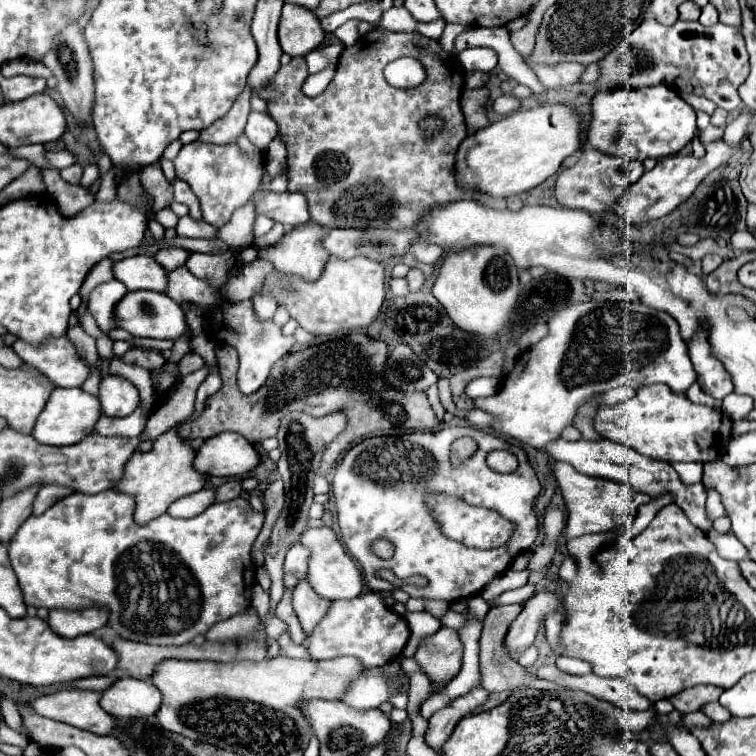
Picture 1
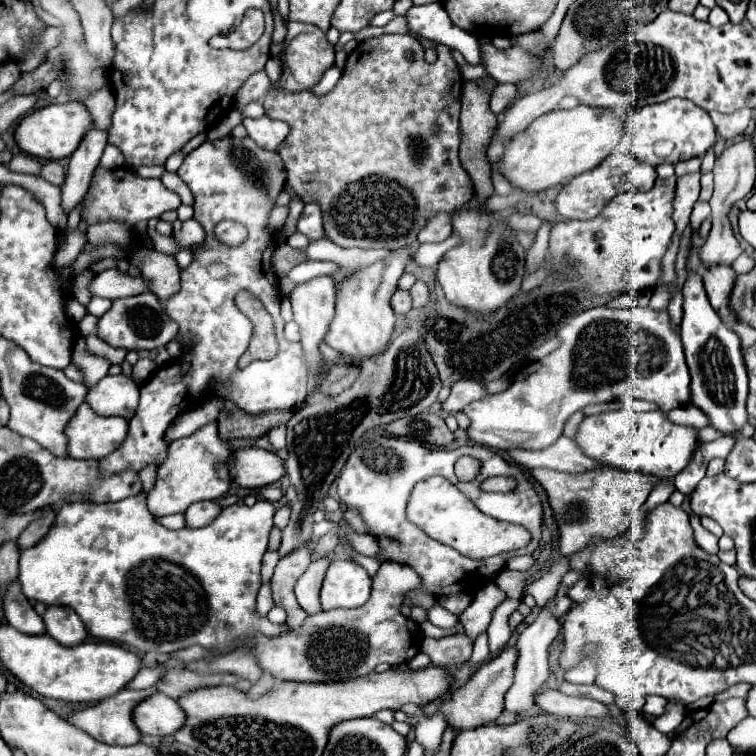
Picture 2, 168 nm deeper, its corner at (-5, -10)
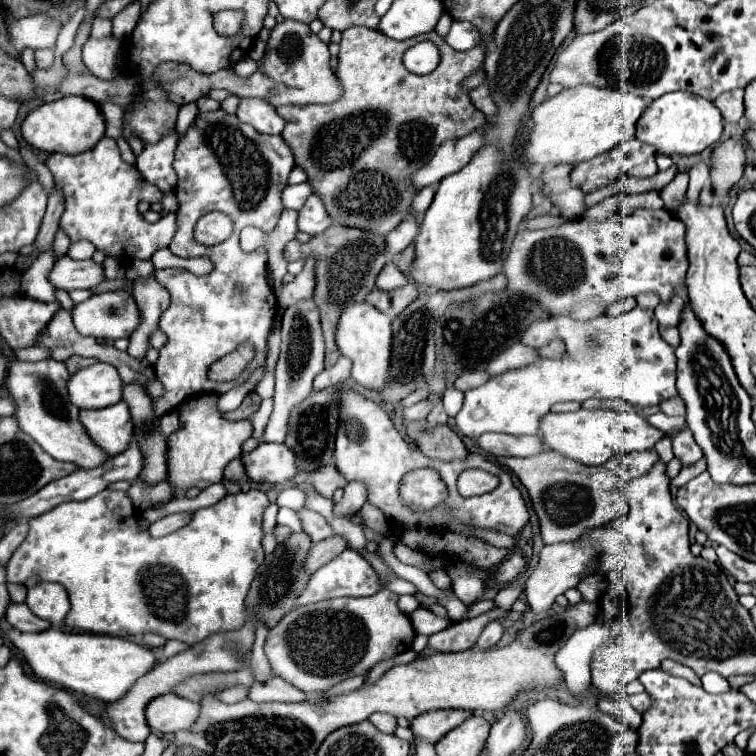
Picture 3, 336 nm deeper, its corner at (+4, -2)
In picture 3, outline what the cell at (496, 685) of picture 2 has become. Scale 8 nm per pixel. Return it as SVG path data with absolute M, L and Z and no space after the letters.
M425 712L425 714L417 716L409 728L415 738L435 744L449 730L459 726L467 716L471 716L471 712Z

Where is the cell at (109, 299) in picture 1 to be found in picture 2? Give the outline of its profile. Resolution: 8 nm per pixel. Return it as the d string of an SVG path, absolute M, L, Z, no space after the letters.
M94 296L94 298L90 300L90 304L86 306L86 310L88 310L90 314L94 314L94 316L98 316L98 318L100 318L104 312L108 312L108 310L110 310L110 306L112 306L112 300Z

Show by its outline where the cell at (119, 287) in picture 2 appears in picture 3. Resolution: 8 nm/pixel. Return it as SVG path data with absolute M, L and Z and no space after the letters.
M63 256L55 260L51 272L49 272L49 282L55 288L63 288L67 292L77 290L77 288L93 288L99 282L103 282L103 268L95 264L93 260L71 260L69 256Z

